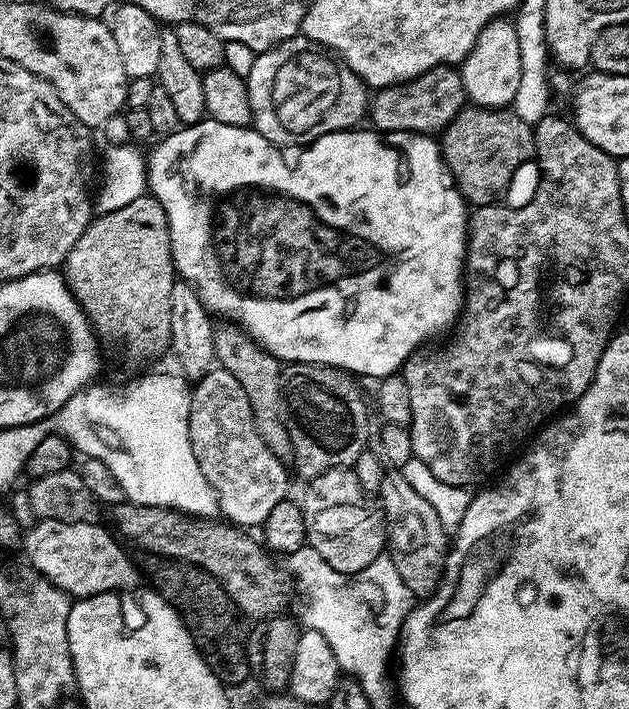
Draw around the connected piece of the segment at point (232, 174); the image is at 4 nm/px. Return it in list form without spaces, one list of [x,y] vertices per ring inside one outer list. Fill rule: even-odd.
[[[205,118],[198,124],[189,124],[181,126],[174,134],[163,137],[155,145],[156,149],[151,153],[147,153],[147,191],[162,206],[162,210],[166,210],[166,222],[170,230],[170,250],[172,251],[172,261],[176,267],[177,277],[183,283],[189,284],[198,294],[198,298],[203,302],[209,313],[215,314],[220,318],[227,318],[229,321],[235,322],[239,327],[243,328],[252,339],[258,341],[263,348],[276,357],[281,362],[289,360],[292,366],[327,366],[330,368],[338,368],[349,374],[360,376],[376,376],[375,378],[383,378],[385,376],[397,375],[403,369],[405,362],[414,355],[417,350],[423,349],[427,340],[435,338],[439,332],[444,332],[453,327],[460,319],[460,313],[464,306],[464,294],[466,291],[466,257],[468,254],[468,221],[470,219],[470,208],[466,203],[460,191],[456,189],[456,184],[452,181],[451,175],[446,174],[446,165],[442,155],[442,148],[439,143],[435,144],[432,136],[424,136],[420,132],[378,132],[375,130],[367,130],[368,132],[360,132],[361,130],[349,130],[346,132],[331,132],[322,138],[313,140],[311,144],[303,149],[304,152],[296,161],[291,164],[286,157],[283,156],[281,149],[277,145],[271,144],[269,140],[257,132],[255,128],[249,126],[239,128],[238,126],[228,126],[223,122],[218,122]]]

